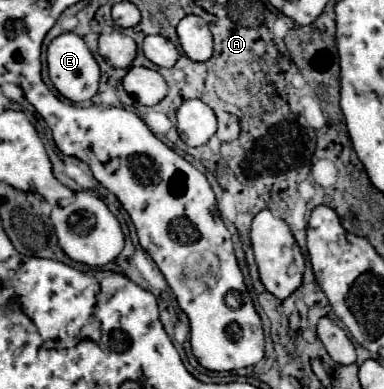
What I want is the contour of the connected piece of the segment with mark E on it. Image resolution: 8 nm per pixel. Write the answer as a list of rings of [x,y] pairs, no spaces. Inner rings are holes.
[[[65,32],[65,34],[57,36],[55,40],[51,40],[49,50],[47,50],[47,62],[49,62],[49,76],[53,80],[53,86],[67,100],[83,102],[83,100],[89,100],[97,94],[101,70],[81,36],[73,34],[73,32]]]

